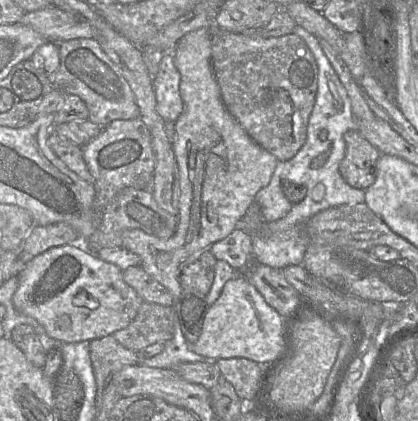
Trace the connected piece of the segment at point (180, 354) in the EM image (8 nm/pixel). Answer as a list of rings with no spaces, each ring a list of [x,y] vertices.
[[[177,315],[174,321],[174,334],[171,340],[165,342],[165,348],[161,353],[151,358],[140,359],[138,357],[136,365],[144,365],[154,368],[172,369],[178,365],[190,362],[205,362],[208,364],[217,364],[218,359],[204,357],[194,353],[187,346]]]

